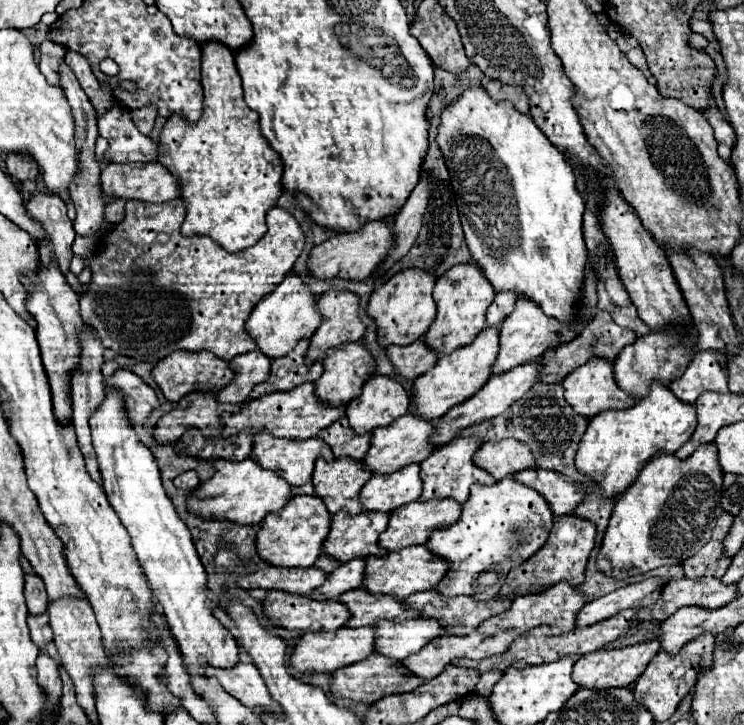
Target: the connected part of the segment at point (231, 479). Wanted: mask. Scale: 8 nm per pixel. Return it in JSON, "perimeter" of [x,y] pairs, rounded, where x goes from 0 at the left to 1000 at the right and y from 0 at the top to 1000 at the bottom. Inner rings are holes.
{"perimeter":[[[290,634],[288,657],[274,665],[266,679],[253,687],[255,706],[272,714],[315,717],[317,723],[349,723],[358,709],[376,706],[382,695],[392,687],[392,670],[363,646],[352,646],[344,634]]]}

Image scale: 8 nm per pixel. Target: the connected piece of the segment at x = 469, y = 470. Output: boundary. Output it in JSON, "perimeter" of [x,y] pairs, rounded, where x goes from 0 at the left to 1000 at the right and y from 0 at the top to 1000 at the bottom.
{"perimeter":[[[616,601],[605,612],[597,612],[594,618],[583,621],[583,629],[565,637],[565,659],[570,665],[570,679],[565,684],[567,692],[581,687],[610,687],[618,695],[624,695],[632,684],[634,668],[664,668],[664,657],[659,651],[651,651],[645,643],[637,640],[634,629],[648,615],[648,607],[642,601]]]}

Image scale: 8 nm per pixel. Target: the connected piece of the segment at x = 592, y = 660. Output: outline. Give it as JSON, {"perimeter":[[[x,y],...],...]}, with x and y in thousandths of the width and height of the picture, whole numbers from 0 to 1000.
{"perimeter":[[[876,855],[876,858],[858,858],[858,861],[847,863],[833,880],[849,877],[855,872],[874,872],[874,874],[879,874],[879,880],[866,883],[863,888],[849,888],[849,891],[839,891],[839,894],[806,894],[806,897],[782,902],[774,910],[774,916],[772,916],[772,938],[777,938],[777,943],[782,949],[801,949],[801,952],[852,943],[855,935],[868,924],[868,919],[879,908],[879,902],[887,899],[887,883],[884,883],[887,858],[882,858],[882,855]]]}

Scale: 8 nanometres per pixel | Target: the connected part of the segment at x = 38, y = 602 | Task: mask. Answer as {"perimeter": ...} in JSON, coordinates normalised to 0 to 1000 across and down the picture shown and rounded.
{"perimeter":[[[35,792],[35,811],[32,811],[32,822],[35,822],[35,833],[38,833],[38,844],[43,850],[54,850],[62,844],[62,833],[65,833],[65,822],[62,822],[62,811],[54,794],[46,792]]]}

